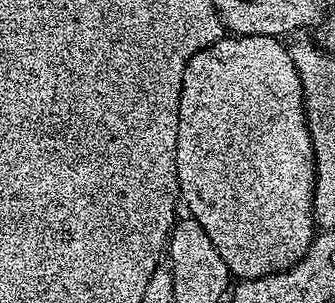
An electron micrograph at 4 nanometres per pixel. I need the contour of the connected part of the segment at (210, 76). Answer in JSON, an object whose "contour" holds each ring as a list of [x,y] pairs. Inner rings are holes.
{"contour":[[[226,35],[215,43],[199,50],[187,62],[181,83],[181,101],[177,111],[177,187],[180,199],[189,207],[188,215],[207,230],[207,238],[215,242],[215,250],[223,258],[234,277],[243,280],[263,278],[272,272],[282,272],[298,264],[307,254],[315,235],[315,215],[313,213],[313,191],[317,181],[317,171],[313,161],[313,138],[305,113],[305,95],[301,89],[301,78],[295,68],[292,51],[284,48],[275,36],[234,36]]]}

